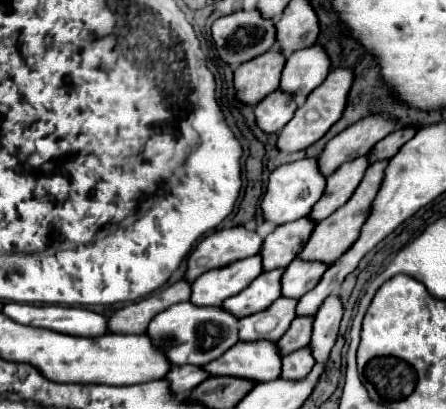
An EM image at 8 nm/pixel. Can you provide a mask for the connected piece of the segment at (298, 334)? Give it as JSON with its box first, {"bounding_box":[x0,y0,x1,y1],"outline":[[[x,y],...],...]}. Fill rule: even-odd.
{"bounding_box":[277,317,313,355],"outline":[[[295,317],[289,331],[283,335],[283,339],[277,341],[279,355],[289,355],[297,349],[307,347],[307,343],[311,341],[311,323],[313,317]]]}

